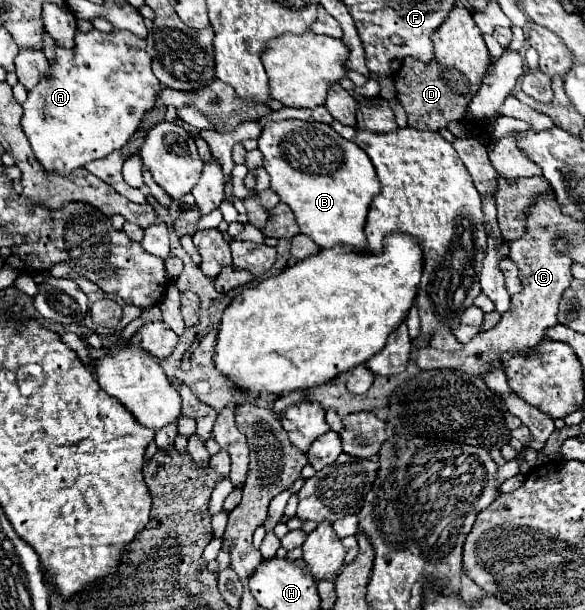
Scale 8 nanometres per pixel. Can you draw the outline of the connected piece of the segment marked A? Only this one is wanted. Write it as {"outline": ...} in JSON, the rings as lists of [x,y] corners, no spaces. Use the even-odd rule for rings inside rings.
{"outline":[[[91,29],[87,33],[75,35],[75,49],[57,47],[55,65],[37,87],[29,91],[27,103],[23,105],[23,131],[33,147],[39,165],[53,175],[71,177],[75,171],[83,169],[87,163],[97,161],[127,145],[131,135],[141,123],[143,113],[153,105],[153,99],[161,83],[151,71],[151,59],[145,53],[145,41],[129,31],[101,33]]]}

